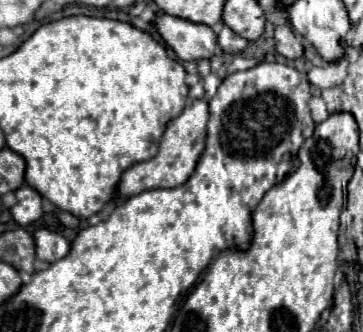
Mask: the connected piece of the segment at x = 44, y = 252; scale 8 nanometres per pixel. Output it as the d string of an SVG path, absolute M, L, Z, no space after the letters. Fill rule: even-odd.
M42 228L36 230L34 236L36 236L36 256L44 262L56 262L70 252L70 242L58 232Z

